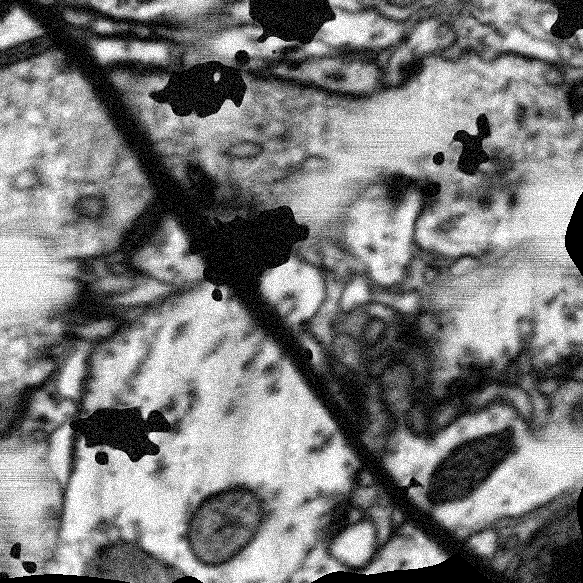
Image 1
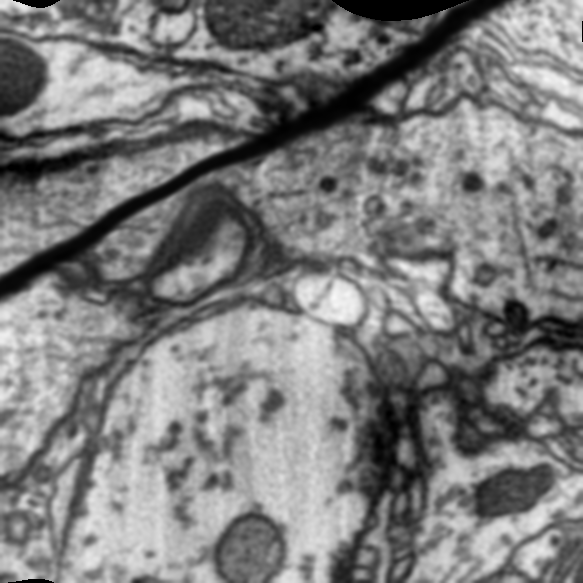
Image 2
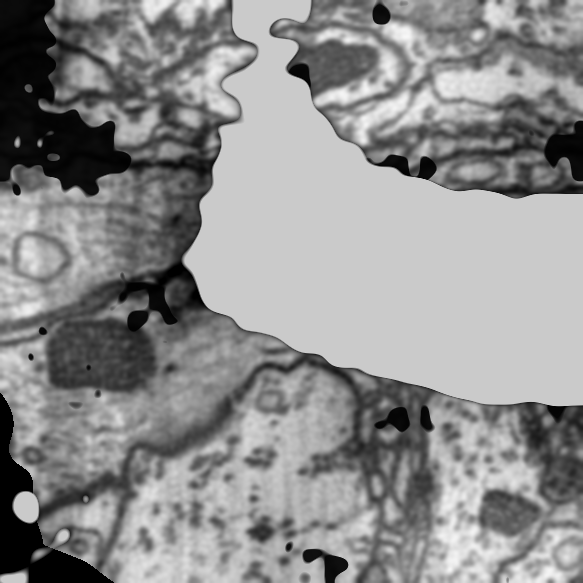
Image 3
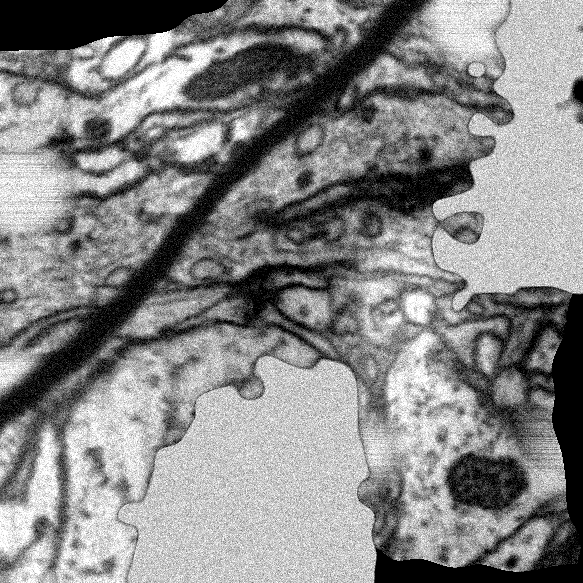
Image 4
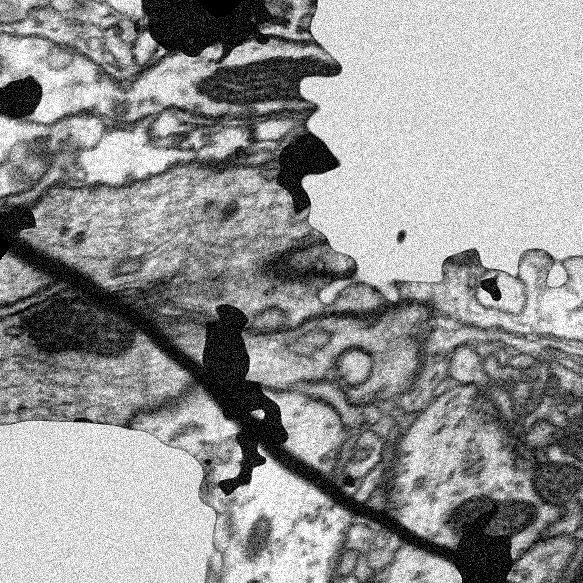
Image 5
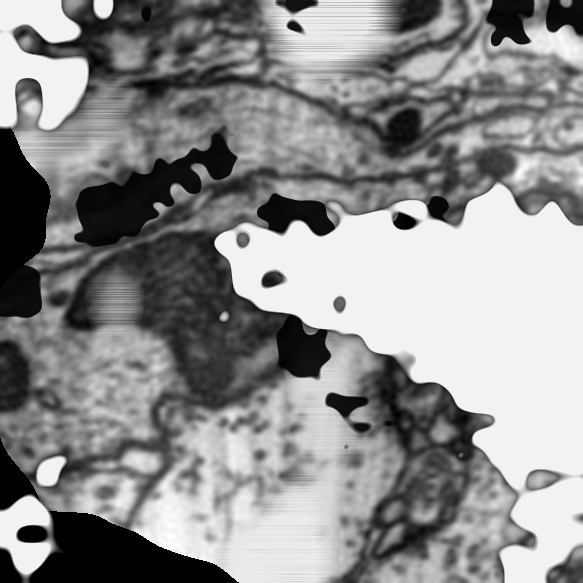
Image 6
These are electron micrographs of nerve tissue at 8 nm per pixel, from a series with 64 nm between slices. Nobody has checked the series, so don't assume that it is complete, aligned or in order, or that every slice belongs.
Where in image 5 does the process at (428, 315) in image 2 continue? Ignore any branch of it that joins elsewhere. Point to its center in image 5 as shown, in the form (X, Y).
(466, 365)

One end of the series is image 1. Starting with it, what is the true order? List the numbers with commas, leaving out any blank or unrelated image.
1, 2, 4, 5, 3, 6

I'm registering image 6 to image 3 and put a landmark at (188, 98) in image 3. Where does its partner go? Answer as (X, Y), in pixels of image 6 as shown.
(249, 8)

